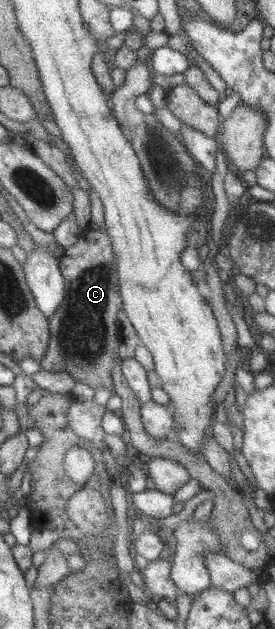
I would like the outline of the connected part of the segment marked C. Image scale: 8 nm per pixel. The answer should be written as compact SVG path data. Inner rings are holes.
M91 227L82 232L77 243L67 248L58 259L65 277L65 294L60 307L49 318L50 343L40 360L41 368L53 374L69 372L75 381L95 390L105 387L115 395L112 370L120 358L118 320L124 302L120 293L116 254L107 229Z

